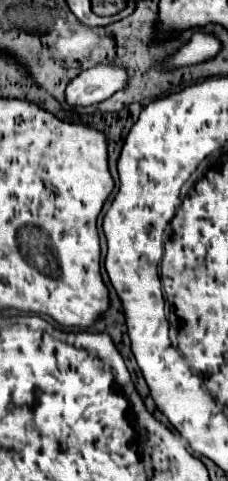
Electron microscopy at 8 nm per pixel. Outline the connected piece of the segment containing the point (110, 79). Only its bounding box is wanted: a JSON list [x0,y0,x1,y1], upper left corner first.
[65,65,129,105]

